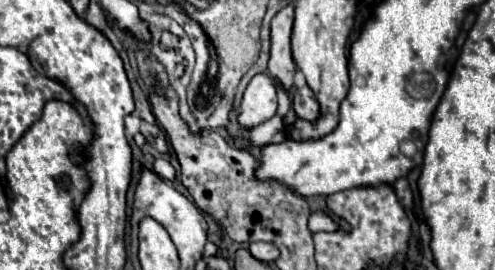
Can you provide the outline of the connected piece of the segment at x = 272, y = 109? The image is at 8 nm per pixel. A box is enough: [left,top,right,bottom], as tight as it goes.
[238,73,276,127]

